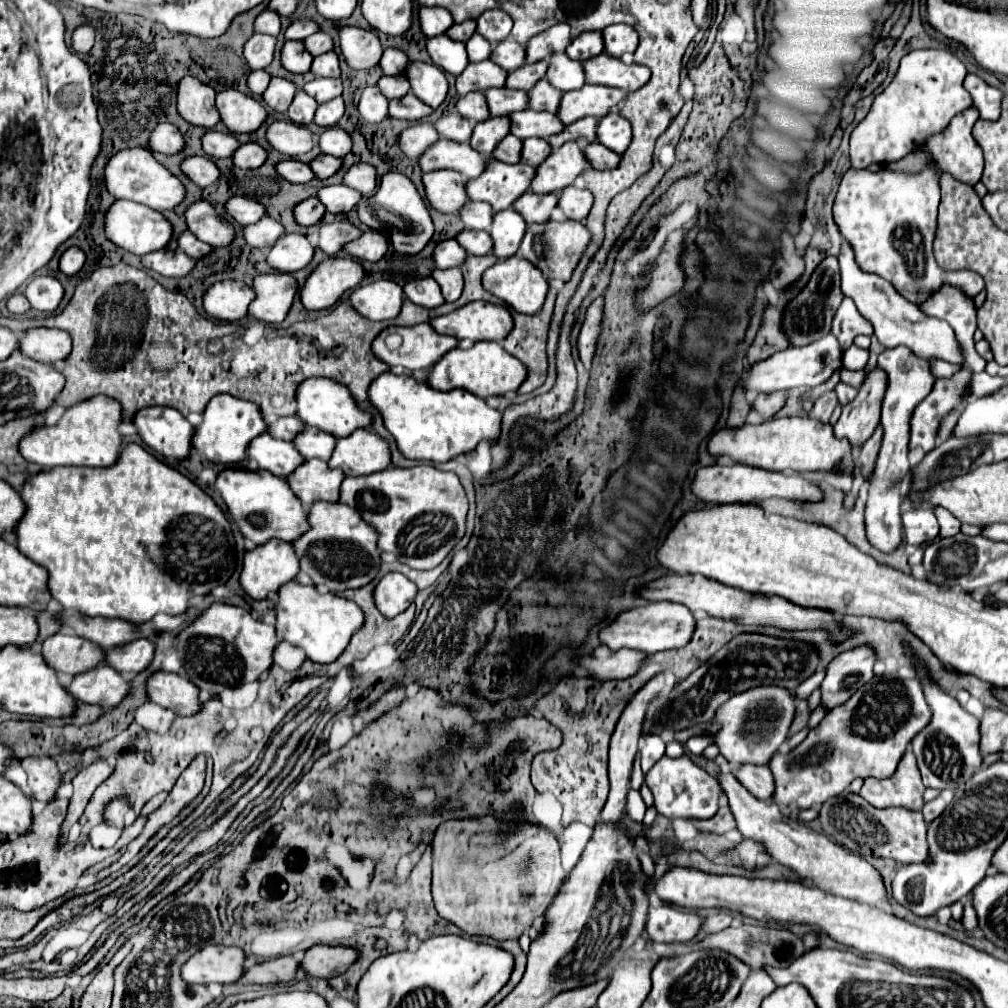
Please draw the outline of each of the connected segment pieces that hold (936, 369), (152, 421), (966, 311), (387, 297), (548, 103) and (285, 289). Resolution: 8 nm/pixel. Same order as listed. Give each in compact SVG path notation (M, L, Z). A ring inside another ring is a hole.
M931 358L931 374L935 374L935 378L951 378L953 374L957 374L961 370L961 364L951 364L951 362L943 362L939 358Z
M149 406L135 414L133 424L143 442L161 456L177 460L189 456L193 426L177 410Z
M943 286L943 290L937 290L935 294L931 294L931 298L923 300L919 308L925 314L931 314L933 318L949 322L959 342L959 348L965 354L963 364L973 372L983 372L987 362L973 348L973 332L977 330L975 324L977 308L973 298L967 298L967 294L963 294L963 290L955 286Z
M377 280L357 286L349 296L351 306L369 320L389 320L401 310L403 290L391 280Z
M545 78L539 80L529 92L527 92L527 98L529 98L529 108L531 110L547 110L547 112L557 112L557 106L559 106L559 100L561 100L563 92L555 90Z
M259 274L253 278L255 302L249 306L249 314L267 324L279 324L287 316L293 296L297 292L297 280L291 274Z

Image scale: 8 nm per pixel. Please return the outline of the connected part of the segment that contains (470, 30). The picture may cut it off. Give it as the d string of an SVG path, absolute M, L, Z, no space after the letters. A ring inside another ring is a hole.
M467 20L467 22L461 22L461 24L453 24L451 30L447 30L447 36L449 38L455 38L455 40L461 40L461 42L467 42L473 34L475 34L475 20Z

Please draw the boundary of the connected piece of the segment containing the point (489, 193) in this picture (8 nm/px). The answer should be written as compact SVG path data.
M489 158L487 170L483 170L479 178L467 182L467 198L487 202L495 212L505 210L529 188L533 174L533 166L503 164L495 158Z

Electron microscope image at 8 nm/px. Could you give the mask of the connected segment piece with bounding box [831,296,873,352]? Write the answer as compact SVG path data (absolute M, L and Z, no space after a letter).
M843 298L839 310L835 312L833 316L833 326L831 326L831 334L839 340L841 344L841 350L845 352L851 344L853 344L853 338L859 336L859 334L867 334L871 336L873 334L873 326L869 320L865 320L857 306L851 302L851 298Z

